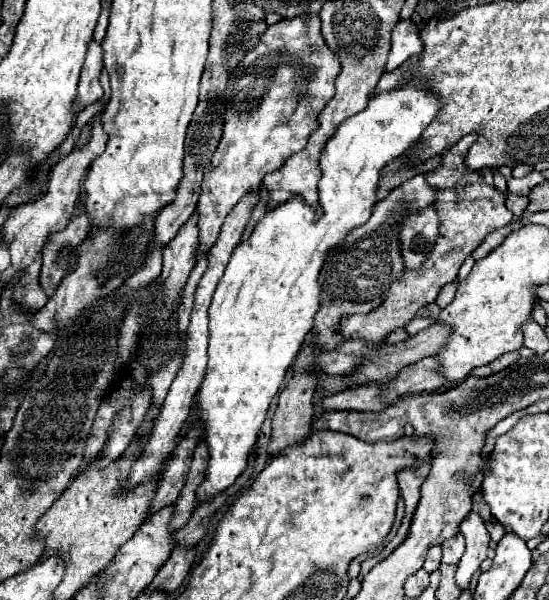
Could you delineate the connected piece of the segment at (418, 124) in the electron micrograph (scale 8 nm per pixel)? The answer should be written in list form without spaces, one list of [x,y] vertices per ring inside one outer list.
[[[414,83],[394,89],[390,93],[376,95],[368,101],[368,107],[352,117],[348,117],[336,131],[332,139],[328,139],[322,157],[320,169],[322,179],[318,183],[320,205],[324,215],[314,221],[314,209],[308,207],[300,197],[292,197],[290,201],[278,205],[270,213],[266,213],[250,239],[240,243],[228,265],[226,273],[220,279],[212,305],[210,305],[210,341],[208,341],[208,367],[204,381],[196,393],[198,419],[202,421],[204,441],[208,443],[208,469],[206,477],[200,483],[196,497],[200,503],[208,503],[218,493],[224,493],[246,469],[248,455],[256,443],[262,421],[266,419],[266,411],[270,407],[272,397],[278,393],[288,367],[296,359],[306,335],[314,325],[314,315],[320,305],[320,285],[318,275],[324,265],[326,251],[338,245],[348,231],[364,225],[372,215],[376,205],[376,189],[380,181],[380,169],[394,161],[394,157],[404,155],[428,127],[428,123],[436,117],[440,109],[440,101],[426,93],[426,89],[416,89]]]

